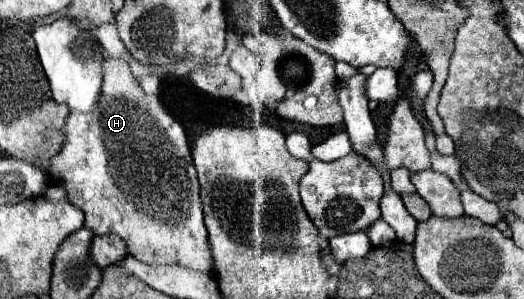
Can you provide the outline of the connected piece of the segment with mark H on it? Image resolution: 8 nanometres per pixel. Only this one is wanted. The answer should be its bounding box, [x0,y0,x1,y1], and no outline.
[49,59,215,275]

